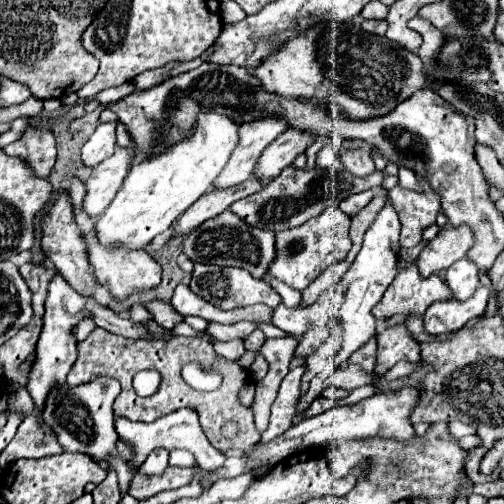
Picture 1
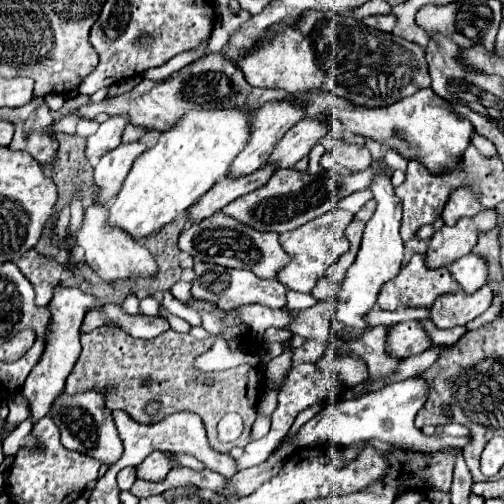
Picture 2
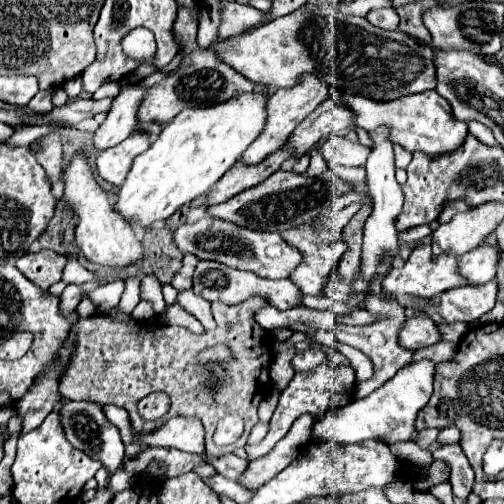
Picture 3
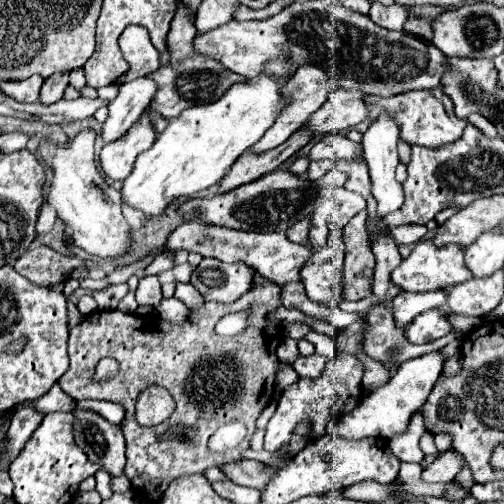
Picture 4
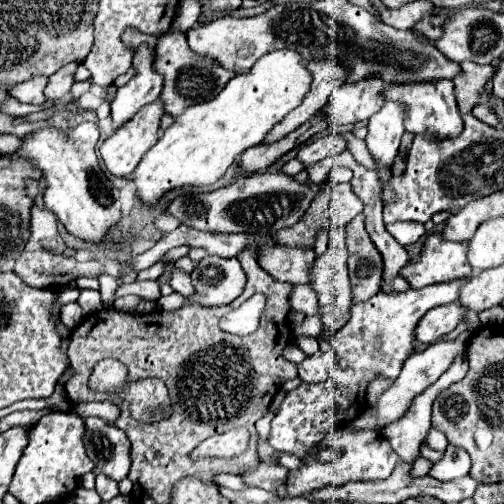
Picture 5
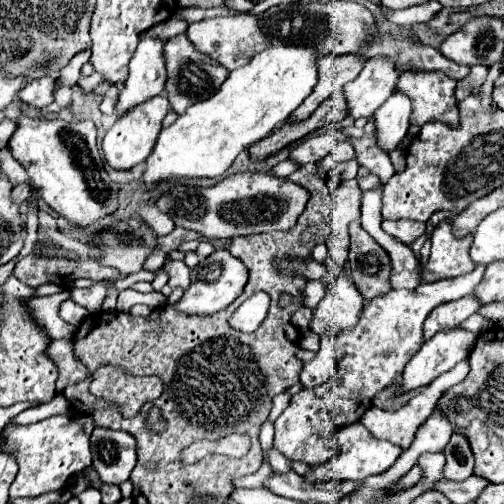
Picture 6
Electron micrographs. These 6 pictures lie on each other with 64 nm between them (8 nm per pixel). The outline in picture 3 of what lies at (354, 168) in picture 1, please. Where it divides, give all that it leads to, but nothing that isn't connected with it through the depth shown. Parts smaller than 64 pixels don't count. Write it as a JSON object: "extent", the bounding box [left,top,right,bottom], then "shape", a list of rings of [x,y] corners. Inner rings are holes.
{"extent":[318,134,368,166],"shape":[[[332,134],[326,142],[318,146],[326,162],[342,164],[342,166],[364,166],[368,158],[368,148],[348,140],[346,136]]]}

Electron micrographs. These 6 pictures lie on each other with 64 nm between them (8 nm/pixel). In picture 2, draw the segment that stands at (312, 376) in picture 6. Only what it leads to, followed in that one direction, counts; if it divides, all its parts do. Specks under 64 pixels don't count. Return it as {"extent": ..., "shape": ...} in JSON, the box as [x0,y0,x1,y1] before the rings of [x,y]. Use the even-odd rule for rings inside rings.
{"extent":[292,340,326,364],"shape":[[[306,340],[304,346],[300,346],[300,348],[294,350],[294,358],[292,360],[294,360],[294,364],[302,364],[302,362],[312,362],[314,364],[324,354],[326,354],[324,344],[316,342],[316,340]]]}

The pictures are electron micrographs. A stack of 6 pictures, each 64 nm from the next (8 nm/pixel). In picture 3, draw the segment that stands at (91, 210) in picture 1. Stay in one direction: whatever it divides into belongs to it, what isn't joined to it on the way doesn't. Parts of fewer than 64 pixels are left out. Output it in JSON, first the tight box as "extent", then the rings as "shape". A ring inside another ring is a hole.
{"extent":[96,130,150,186],"shape":[[[134,130],[132,136],[128,136],[124,142],[116,144],[114,148],[108,148],[108,150],[102,150],[98,154],[98,160],[96,160],[96,166],[98,166],[98,174],[114,184],[114,186],[120,186],[122,180],[128,176],[130,172],[130,166],[132,166],[132,160],[144,152],[146,148],[150,148],[150,134],[144,132],[144,130]]]}

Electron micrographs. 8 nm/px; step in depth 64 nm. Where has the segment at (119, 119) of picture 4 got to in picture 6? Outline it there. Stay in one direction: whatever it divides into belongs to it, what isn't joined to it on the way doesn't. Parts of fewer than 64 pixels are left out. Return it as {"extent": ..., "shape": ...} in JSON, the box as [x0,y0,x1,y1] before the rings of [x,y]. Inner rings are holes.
{"extent":[116,36,166,112],"shape":[[[142,36],[140,44],[130,60],[130,74],[124,82],[124,90],[118,96],[116,112],[150,100],[164,92],[166,84],[166,62],[164,62],[164,40]]]}

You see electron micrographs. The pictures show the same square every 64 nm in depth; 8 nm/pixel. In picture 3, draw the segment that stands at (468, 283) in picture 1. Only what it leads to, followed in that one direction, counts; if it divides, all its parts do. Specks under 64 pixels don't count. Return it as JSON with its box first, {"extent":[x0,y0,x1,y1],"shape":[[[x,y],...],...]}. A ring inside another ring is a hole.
{"extent":[458,242,502,284],"shape":[[[482,242],[480,246],[460,256],[460,262],[458,262],[460,274],[466,276],[470,284],[484,284],[496,276],[500,254],[502,250],[498,246]]]}

